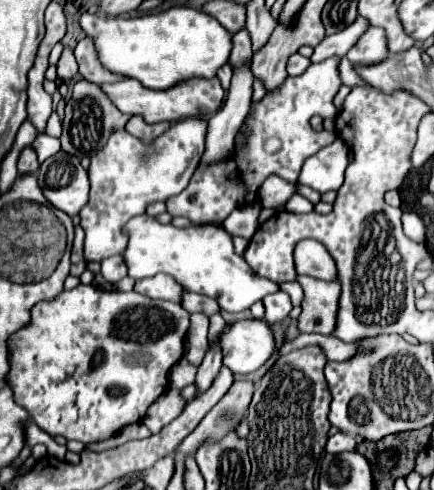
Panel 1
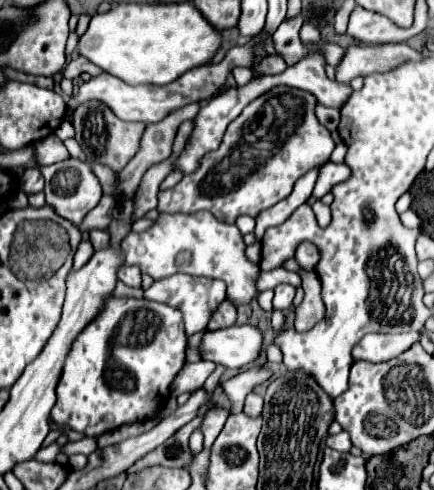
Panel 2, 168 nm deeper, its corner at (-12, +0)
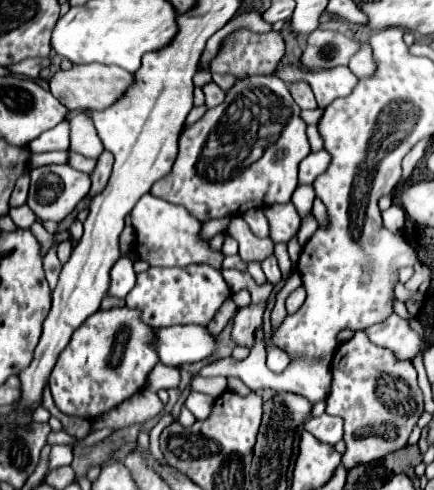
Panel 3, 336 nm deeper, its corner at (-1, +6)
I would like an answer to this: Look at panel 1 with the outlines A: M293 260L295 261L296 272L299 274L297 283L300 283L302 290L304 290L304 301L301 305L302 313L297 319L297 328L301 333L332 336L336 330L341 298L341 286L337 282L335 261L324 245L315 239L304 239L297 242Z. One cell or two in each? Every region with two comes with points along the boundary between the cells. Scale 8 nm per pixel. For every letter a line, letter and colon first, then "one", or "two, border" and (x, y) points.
A: two, border (299, 275), (304, 274), (313, 278), (336, 282)

